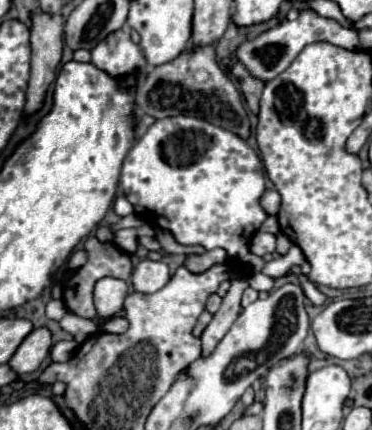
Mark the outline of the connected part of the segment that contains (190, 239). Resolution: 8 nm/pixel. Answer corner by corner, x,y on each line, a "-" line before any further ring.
181,115
181,117
167,117
167,119
155,121
155,123
147,129
147,133
145,133
145,135
131,147
131,151
127,153
127,157
125,157
125,161
123,161
123,171
121,171
121,189
123,189
125,197
131,201
131,205
133,205
137,211
141,211
147,221
153,223
153,219
155,219
157,225
159,225
161,229
169,231
169,233
175,237
177,243
181,243
181,245
201,245
201,247
205,247
207,251
221,247
221,249
225,249
225,251
227,251
231,257
235,257
235,259
241,259
241,257
245,257
245,255
249,253
249,241
251,241
251,237
259,231
261,223
267,219
267,211
261,207
261,197
263,197
263,193
265,193
265,189
267,189
267,187
265,187
265,169
263,169
263,163
261,163
261,159
257,157
257,153
255,153
255,151
247,145
247,141
241,139
239,135
235,135
235,133
231,133
231,131
227,131
227,129
219,129
217,125
211,125
209,121
203,121
203,119
197,119
197,117
185,117
185,115

